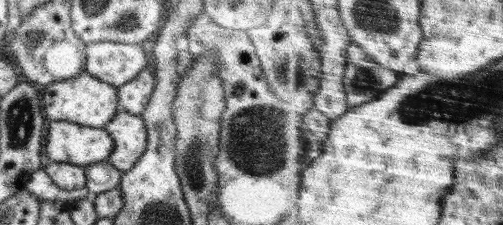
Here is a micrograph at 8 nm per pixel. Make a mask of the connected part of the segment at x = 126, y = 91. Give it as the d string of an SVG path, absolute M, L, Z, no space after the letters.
M149 65L145 69L141 69L141 73L133 81L117 88L118 111L141 116L151 99L151 95L153 95L153 91L155 91L155 74L153 77L153 67Z

